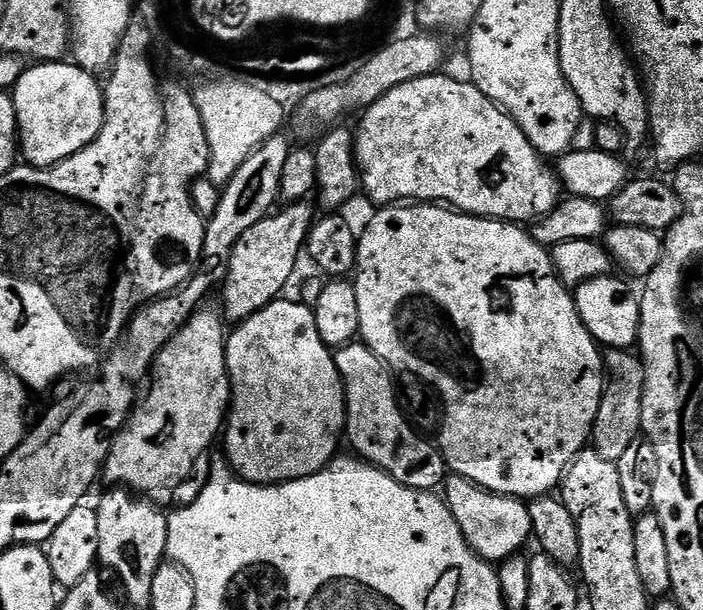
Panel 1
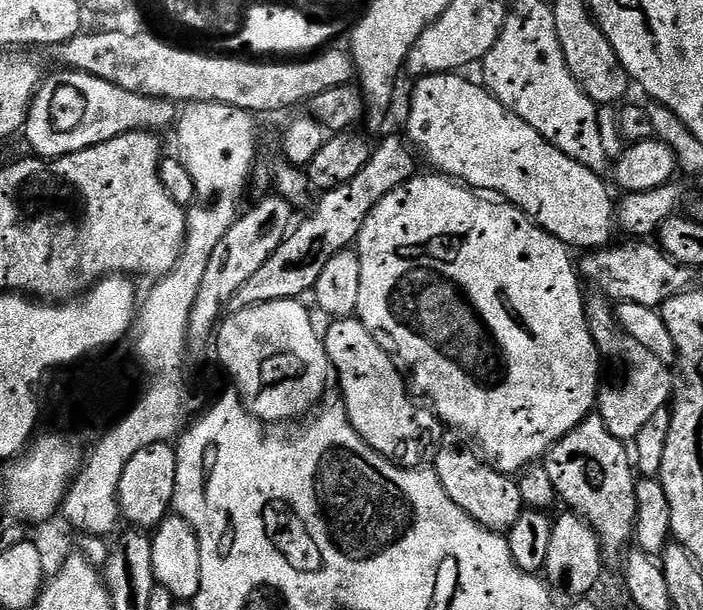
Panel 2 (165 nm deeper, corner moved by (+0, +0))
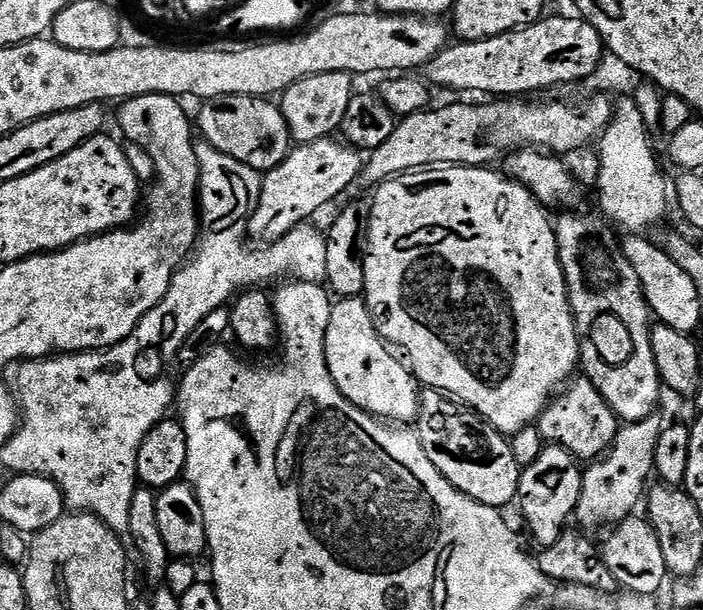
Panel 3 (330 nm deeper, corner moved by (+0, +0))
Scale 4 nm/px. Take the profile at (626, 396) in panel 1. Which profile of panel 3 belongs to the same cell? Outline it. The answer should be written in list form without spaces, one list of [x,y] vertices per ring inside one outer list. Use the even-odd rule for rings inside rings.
[[[564,214],[559,221],[555,221],[556,244],[559,246],[560,264],[563,267],[563,274],[567,280],[568,301],[571,304],[572,313],[575,316],[576,325],[579,329],[589,330],[594,321],[602,315],[614,315],[620,318],[632,335],[634,346],[632,358],[620,366],[611,366],[599,356],[594,344],[590,341],[583,341],[580,345],[580,368],[583,375],[592,381],[595,388],[609,400],[616,411],[617,417],[624,420],[649,419],[664,393],[663,380],[660,377],[660,368],[657,366],[652,346],[652,315],[651,308],[645,301],[645,294],[641,288],[641,279],[634,271],[634,266],[626,258],[622,249],[620,238],[612,233],[613,225],[607,219],[587,220],[584,216],[572,216],[576,214]]]

